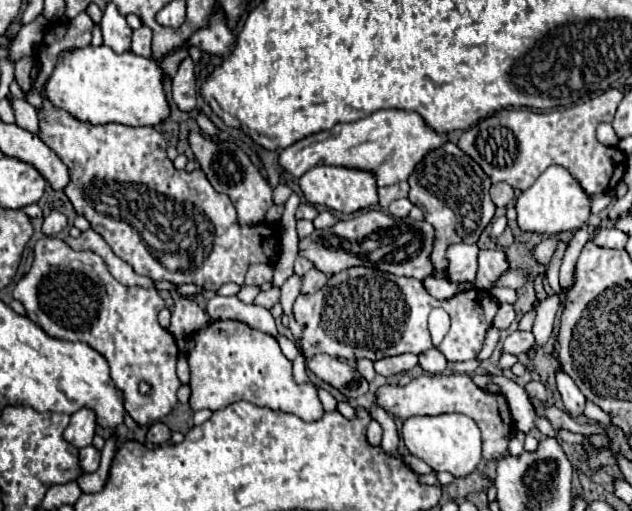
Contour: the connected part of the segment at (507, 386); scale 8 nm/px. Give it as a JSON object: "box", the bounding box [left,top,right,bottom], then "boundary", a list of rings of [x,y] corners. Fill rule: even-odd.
{"box":[474,375,536,433],"boundary":[[[476,375],[474,377],[474,383],[478,387],[484,387],[486,383],[496,383],[502,387],[502,395],[506,397],[508,401],[508,407],[510,407],[510,415],[512,415],[512,421],[514,421],[514,427],[528,433],[532,427],[534,427],[534,419],[536,419],[536,413],[534,413],[534,407],[530,403],[530,397],[526,395],[526,391],[514,383],[514,379],[506,379],[506,377],[494,377],[494,375]]]}

